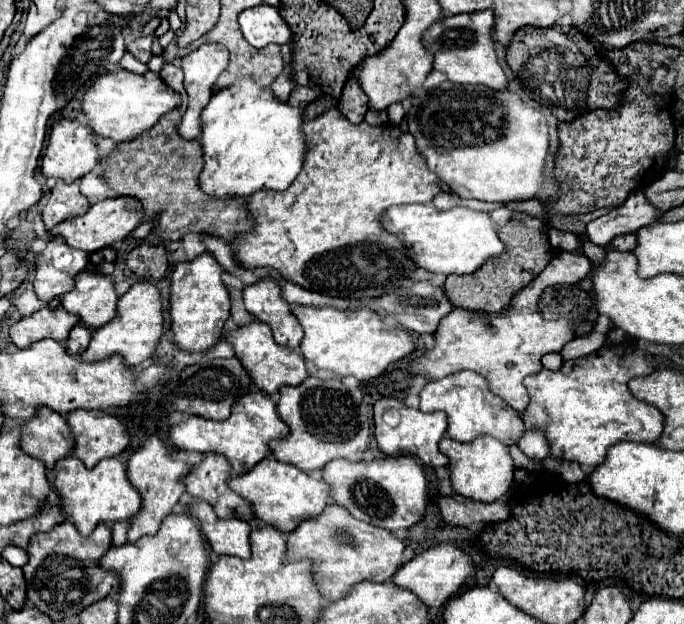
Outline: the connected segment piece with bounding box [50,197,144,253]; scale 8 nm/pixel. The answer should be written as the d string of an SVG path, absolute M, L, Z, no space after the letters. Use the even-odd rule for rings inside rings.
M116 197L116 199L104 199L96 205L90 205L88 213L84 213L82 217L72 217L72 219L66 219L64 223L56 225L50 235L64 235L66 243L70 247L76 247L76 249L84 249L88 253L94 253L98 249L104 249L104 247L110 247L110 245L118 245L122 243L126 237L132 235L132 231L142 223L142 217L144 217L144 207L140 203L140 199L136 197Z

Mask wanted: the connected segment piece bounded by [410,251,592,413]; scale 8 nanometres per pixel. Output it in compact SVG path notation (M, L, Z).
M558 253L550 259L546 269L526 285L520 295L514 297L512 307L504 313L490 315L490 313L476 313L464 309L452 309L440 321L436 331L436 345L434 349L426 351L424 357L410 363L410 373L424 373L428 379L442 379L450 373L458 373L464 369L472 369L484 375L490 383L490 389L500 395L514 411L522 413L528 403L530 395L524 387L524 377L542 371L540 359L546 353L558 353L566 343L574 339L572 321L568 317L558 317L554 321L546 321L538 313L538 301L546 287L562 285L562 283L578 283L590 273L590 261L584 253Z

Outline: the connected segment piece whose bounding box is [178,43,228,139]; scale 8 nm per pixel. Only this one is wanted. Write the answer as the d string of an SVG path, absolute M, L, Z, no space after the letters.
M206 43L198 47L196 51L188 53L182 57L182 71L184 71L184 89L188 93L188 109L182 117L182 123L178 127L178 133L184 139L198 139L202 133L202 109L208 105L212 97L212 85L216 83L218 75L226 69L228 65L228 49L220 47L218 43Z

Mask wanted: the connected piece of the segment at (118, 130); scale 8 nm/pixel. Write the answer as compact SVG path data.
M112 71L98 77L92 89L84 95L82 111L90 119L90 127L96 135L110 137L114 141L136 139L142 131L148 131L158 123L158 119L180 105L180 93L170 89L156 73L136 75L130 71Z

